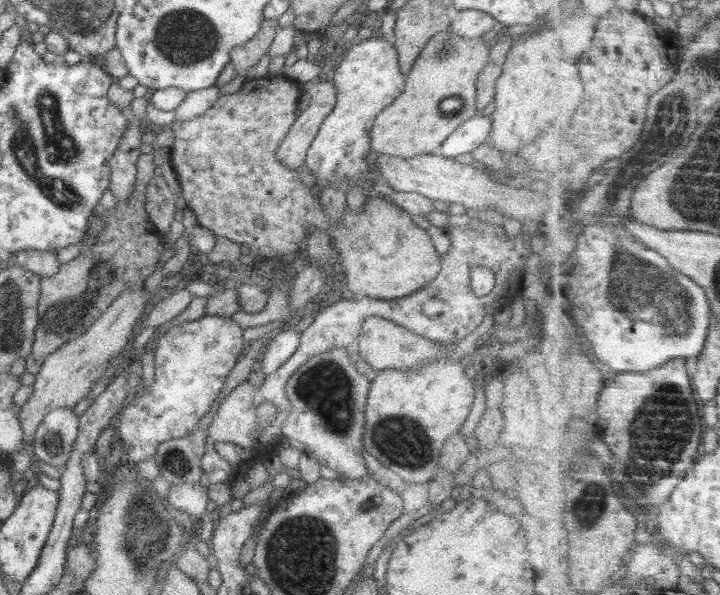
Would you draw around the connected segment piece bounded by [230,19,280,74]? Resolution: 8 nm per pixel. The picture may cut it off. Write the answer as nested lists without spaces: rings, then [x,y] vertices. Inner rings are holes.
[[[264,19],[256,37],[239,47],[233,48],[230,53],[230,64],[232,64],[234,74],[245,74],[248,68],[253,67],[264,54],[269,52],[269,46],[279,28],[278,21]]]

